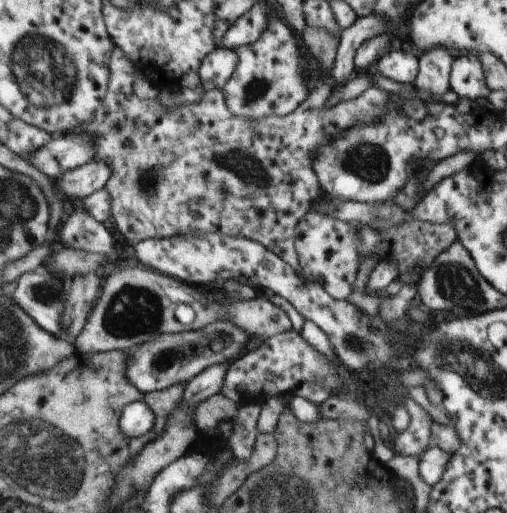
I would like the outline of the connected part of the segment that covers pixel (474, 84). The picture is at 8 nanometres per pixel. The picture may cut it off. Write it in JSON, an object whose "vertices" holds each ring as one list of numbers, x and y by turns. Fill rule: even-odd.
{"vertices":[[471,52,466,56,454,58,452,69,449,73,449,89,459,98,487,99,491,92,484,82,484,72,480,68,480,62]]}

